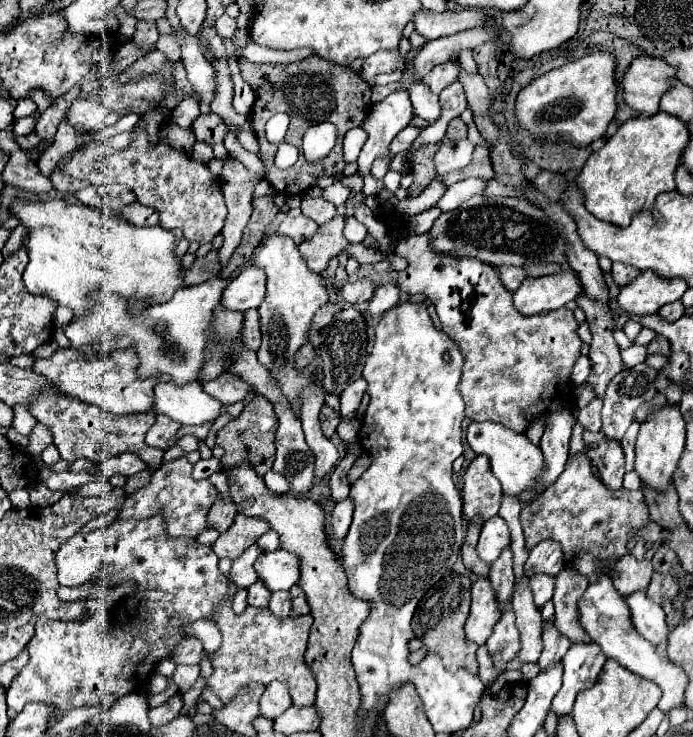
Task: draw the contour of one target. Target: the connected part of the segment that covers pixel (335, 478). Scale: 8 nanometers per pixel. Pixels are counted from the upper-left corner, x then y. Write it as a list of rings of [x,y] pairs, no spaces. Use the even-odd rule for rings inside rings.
[[[346,452],[342,458],[340,458],[340,462],[336,464],[336,468],[334,468],[334,472],[332,472],[332,476],[330,476],[330,488],[332,488],[332,498],[336,500],[336,502],[340,502],[340,500],[344,500],[348,494],[350,494],[350,482],[348,482],[348,472],[350,472],[350,468],[352,468],[352,464],[356,462],[356,458],[358,458],[358,454],[354,454],[354,452]]]

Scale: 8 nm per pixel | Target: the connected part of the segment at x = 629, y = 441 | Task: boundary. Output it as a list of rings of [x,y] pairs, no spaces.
[[[634,420],[630,424],[630,428],[626,430],[624,438],[620,440],[622,442],[622,448],[624,448],[624,454],[626,454],[626,470],[634,470],[634,442],[636,442],[638,428],[640,428],[640,424]]]

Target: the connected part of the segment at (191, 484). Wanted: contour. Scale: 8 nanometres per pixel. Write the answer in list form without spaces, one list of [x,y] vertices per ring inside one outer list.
[[[186,456],[162,464],[152,474],[148,486],[126,496],[122,508],[118,510],[118,520],[142,520],[160,512],[166,524],[166,532],[172,538],[188,538],[188,540],[198,538],[198,534],[210,528],[206,516],[210,506],[214,504],[214,496],[218,496],[218,490],[210,484],[210,480],[194,480],[192,468],[194,466],[186,460]]]

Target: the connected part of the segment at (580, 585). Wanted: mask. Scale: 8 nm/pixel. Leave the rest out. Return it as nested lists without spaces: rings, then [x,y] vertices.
[[[564,568],[556,576],[556,590],[554,590],[554,626],[570,640],[570,642],[590,642],[582,624],[578,624],[578,600],[582,592],[586,592],[590,580],[586,576],[578,576],[572,568]]]

